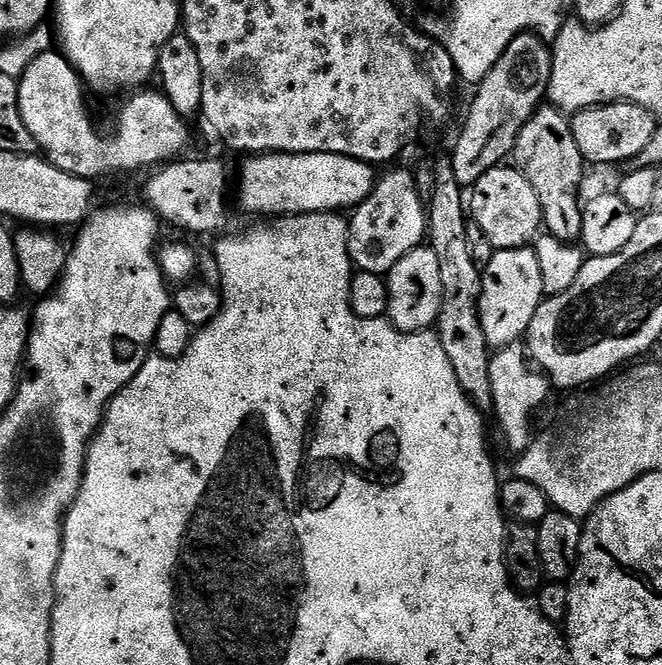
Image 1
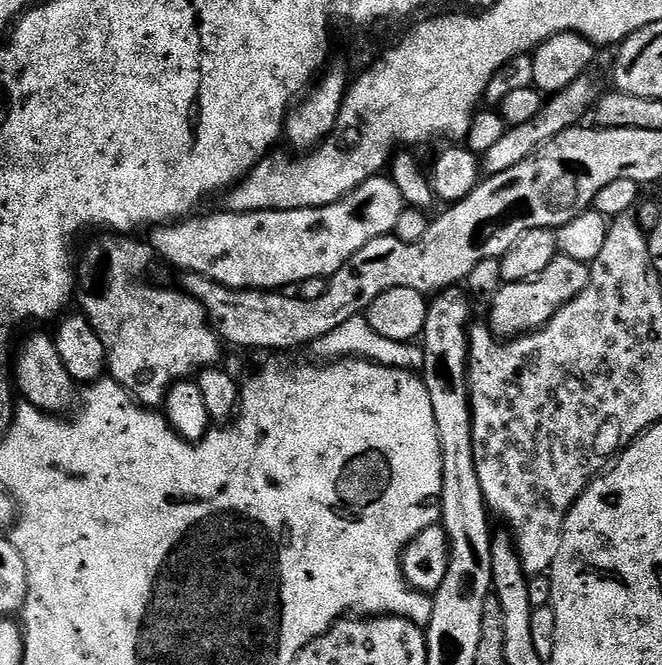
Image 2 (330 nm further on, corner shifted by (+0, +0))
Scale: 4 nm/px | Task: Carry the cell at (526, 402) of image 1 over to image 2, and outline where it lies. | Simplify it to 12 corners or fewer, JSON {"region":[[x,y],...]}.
{"region":[[558,254],[504,283],[487,323],[498,338],[537,332],[579,292],[589,265]]}

